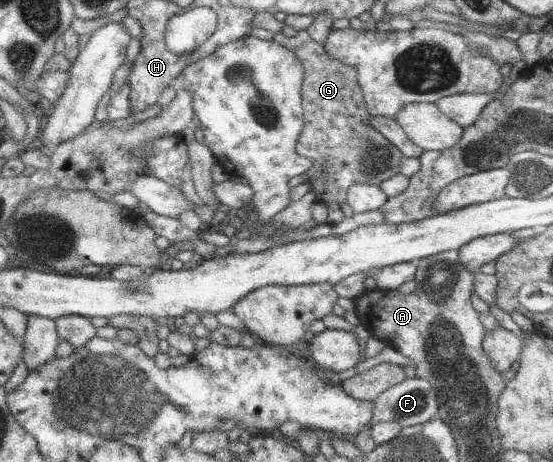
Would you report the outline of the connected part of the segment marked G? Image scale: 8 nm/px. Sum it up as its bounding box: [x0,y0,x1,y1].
[273,33,401,210]

